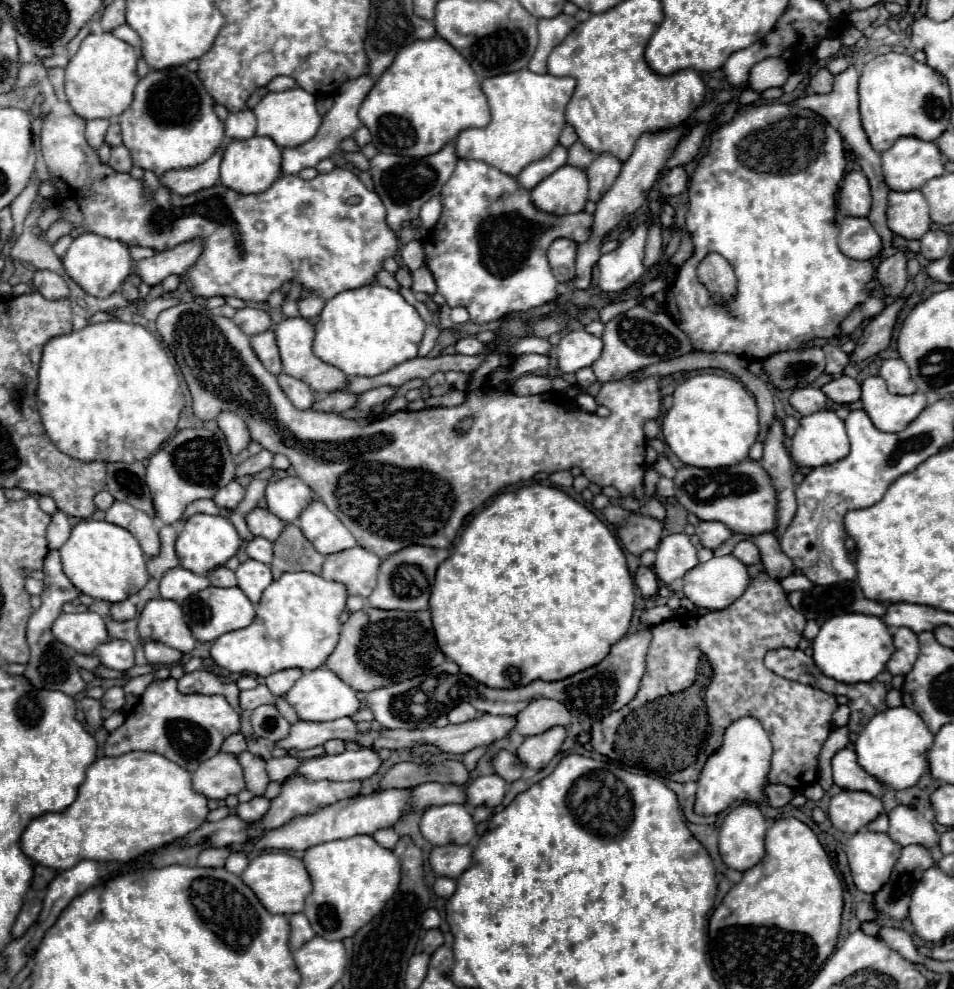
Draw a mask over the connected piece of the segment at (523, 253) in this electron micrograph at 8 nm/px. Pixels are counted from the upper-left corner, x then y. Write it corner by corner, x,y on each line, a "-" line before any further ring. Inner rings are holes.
458,160
452,178
440,194
440,220
422,238
426,268
434,276
438,294
446,298
450,308
466,308
476,324
500,320
506,312
552,302
558,280
546,258
548,246
556,238
586,242
594,222
594,216
584,210
556,216
528,206
524,214
518,214
516,224
502,218
492,228
492,202
500,196
530,196
530,190
482,160

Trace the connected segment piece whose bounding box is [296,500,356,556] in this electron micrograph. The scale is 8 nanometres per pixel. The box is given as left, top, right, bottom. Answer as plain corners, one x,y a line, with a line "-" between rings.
318,500
308,502
296,524
302,528
304,536
314,544
314,548
324,556
356,546
352,532
338,520
338,516
334,516
334,512
330,512

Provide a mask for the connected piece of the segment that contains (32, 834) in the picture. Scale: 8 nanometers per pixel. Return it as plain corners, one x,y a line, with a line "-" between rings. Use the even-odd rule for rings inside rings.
128,752
118,758
102,756
86,772
78,798
64,812
50,812
34,818
22,834
22,850
34,862
66,870
82,860
96,862
130,862
134,856
146,854
162,844
170,844
206,822
206,796
192,788
192,774
156,752

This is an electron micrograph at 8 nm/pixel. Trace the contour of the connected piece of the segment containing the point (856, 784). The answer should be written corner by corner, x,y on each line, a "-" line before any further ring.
844,748
832,758
832,778
844,790
864,790
878,798
884,796
884,786
874,776
870,776
858,762
856,752

